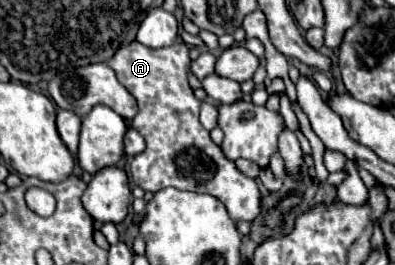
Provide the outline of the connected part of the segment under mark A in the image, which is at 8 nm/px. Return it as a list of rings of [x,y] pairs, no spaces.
[[[139,41],[117,49],[117,53],[107,61],[107,65],[117,73],[119,83],[137,99],[139,105],[131,127],[145,137],[147,149],[131,163],[133,181],[141,189],[153,193],[163,187],[209,193],[227,207],[233,221],[251,221],[259,215],[261,209],[257,181],[243,175],[235,161],[223,157],[219,145],[211,141],[209,131],[199,123],[201,101],[195,99],[187,83],[189,63],[191,59],[185,43],[151,49]]]

